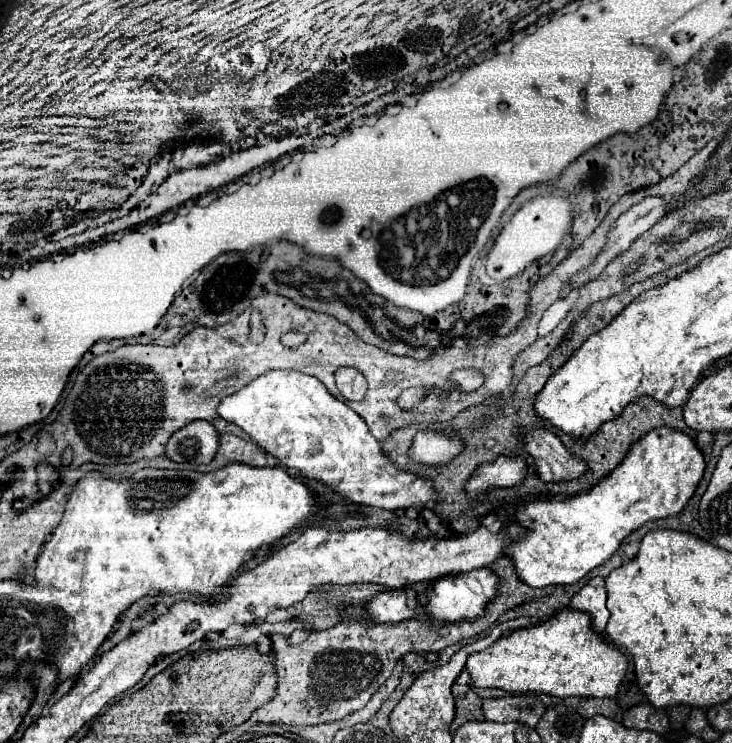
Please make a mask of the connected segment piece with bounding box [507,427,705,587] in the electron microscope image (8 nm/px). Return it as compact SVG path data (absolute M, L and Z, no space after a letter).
M667 427L653 429L653 431L649 431L643 439L639 439L639 443L635 443L635 445L633 445L633 449L625 455L625 459L623 459L623 461L621 461L621 463L619 463L619 465L617 465L617 467L615 467L607 477L603 477L603 481L599 481L599 485L595 485L595 487L593 487L593 489L589 489L587 493L575 495L575 497L571 497L571 499L565 499L565 501L533 501L533 503L527 503L527 505L519 507L519 509L515 511L515 521L519 521L519 523L527 529L527 535L523 537L523 541L519 541L519 545L517 545L517 543L513 543L513 545L511 545L511 549L507 549L507 555L515 561L515 569L517 569L517 573L519 573L519 579L521 579L521 581L525 581L525 583L527 583L527 585L531 585L531 587L573 585L573 583L577 583L579 579L583 579L589 571L593 571L595 567L599 567L599 565L603 565L607 559L611 559L611 557L615 555L615 551L619 549L621 541L623 541L629 533L637 531L639 527L643 527L643 525L645 525L645 523L649 523L649 521L657 521L657 519L665 519L665 517L671 517L671 515L681 513L681 511L683 511L683 507L687 505L687 501L691 499L691 495L693 495L693 491L695 491L697 483L701 481L703 473L705 473L703 453L697 449L697 445L695 445L695 441L693 441L691 437L687 437L687 435L679 433L679 431L667 429Z

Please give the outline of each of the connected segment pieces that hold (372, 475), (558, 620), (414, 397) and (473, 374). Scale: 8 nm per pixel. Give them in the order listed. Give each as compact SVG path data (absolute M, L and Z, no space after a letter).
M269 371L235 391L233 395L225 397L219 405L219 415L239 425L253 441L257 441L269 455L273 455L279 465L287 469L297 469L305 477L327 483L333 491L345 495L353 503L395 511L407 509L411 505L425 505L427 501L435 501L437 497L431 483L389 463L389 459L381 451L381 443L369 433L367 423L351 407L335 399L325 389L325 385L311 375L299 371Z
M563 609L541 625L515 629L509 635L497 639L489 649L467 657L465 669L471 675L475 687L497 687L509 693L539 691L553 697L615 697L627 671L627 657L613 645L605 643L591 627L591 617L583 611Z
M423 387L407 389L407 391L399 397L399 405L401 405L403 409L413 409L423 397L425 397L425 389L423 389Z
M467 369L467 371L457 371L451 375L451 379L457 383L461 391L475 391L483 385L483 375L479 371Z

